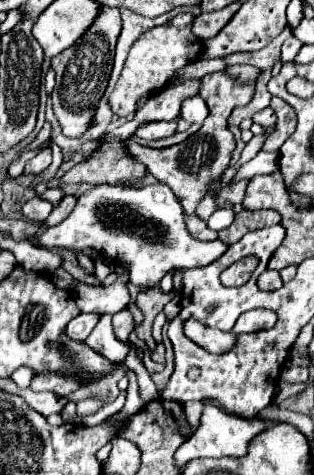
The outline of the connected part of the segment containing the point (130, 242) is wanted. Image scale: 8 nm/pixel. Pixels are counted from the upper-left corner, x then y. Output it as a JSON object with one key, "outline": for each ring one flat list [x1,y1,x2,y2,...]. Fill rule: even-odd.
{"outline":[[155,183,142,187,124,187,123,185,102,184,85,191,77,197,77,205,71,215,55,227,49,227,39,243,43,247,69,247,69,249,85,249,91,247,105,257,111,257,115,263,125,263,129,269,129,279,133,285,157,285,165,271,171,267,205,267,219,259,229,245,221,239,215,241,199,241,189,235,185,225,185,211,175,197,175,193,164,184],[101,207,127,207,131,213,145,217,145,224,163,227,159,241,149,241,145,234,136,235,129,229,119,229,111,225,111,217,103,219,99,215],[139,209,139,211,135,211]]}

